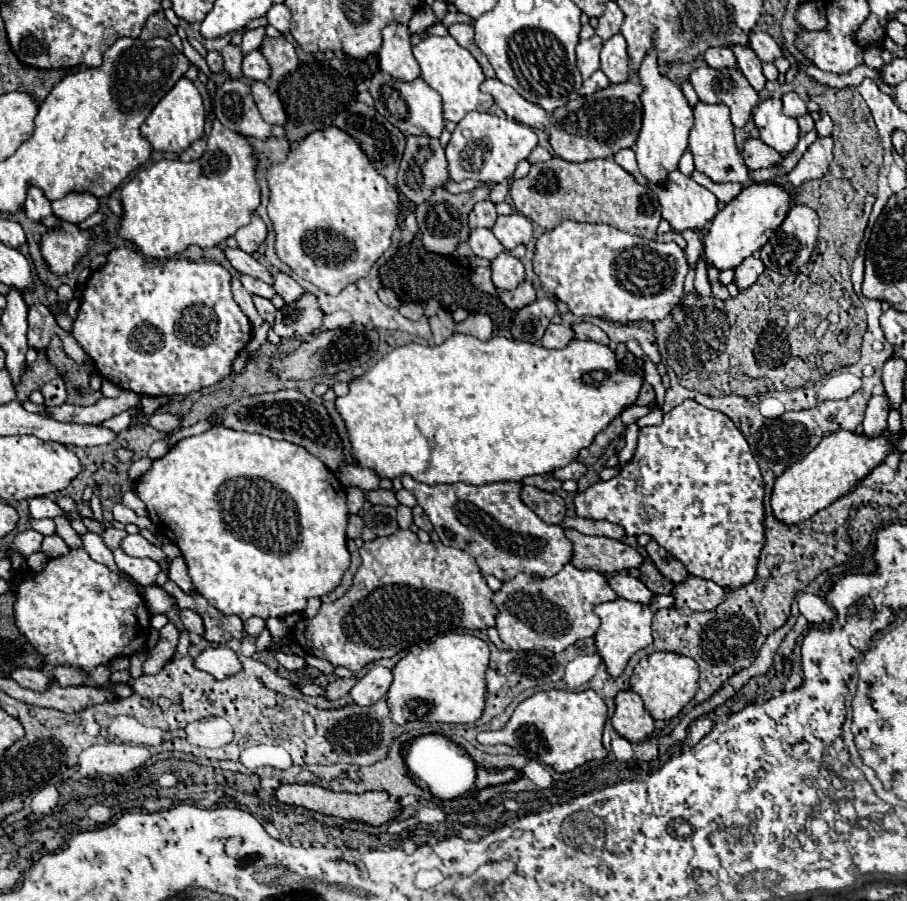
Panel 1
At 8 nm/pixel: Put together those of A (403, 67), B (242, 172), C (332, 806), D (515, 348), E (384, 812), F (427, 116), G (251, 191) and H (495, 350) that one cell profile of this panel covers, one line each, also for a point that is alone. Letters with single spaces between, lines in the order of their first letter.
A
B G
C E
D H
F

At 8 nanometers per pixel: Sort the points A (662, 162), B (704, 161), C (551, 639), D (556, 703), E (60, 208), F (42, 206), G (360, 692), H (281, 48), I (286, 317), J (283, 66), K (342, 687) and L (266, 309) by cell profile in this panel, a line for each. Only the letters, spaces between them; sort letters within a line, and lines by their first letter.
A
B
C
D
E
F
G
H J
I
K
L

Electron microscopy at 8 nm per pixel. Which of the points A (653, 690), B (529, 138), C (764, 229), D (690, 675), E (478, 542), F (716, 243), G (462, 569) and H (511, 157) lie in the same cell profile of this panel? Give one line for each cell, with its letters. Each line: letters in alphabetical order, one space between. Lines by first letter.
A D
B H
C F
E
G

